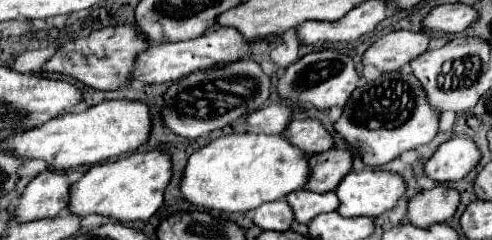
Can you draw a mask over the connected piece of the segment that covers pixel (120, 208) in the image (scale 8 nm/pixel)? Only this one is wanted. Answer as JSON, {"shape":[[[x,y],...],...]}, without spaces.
{"shape":[[[149,151],[149,153],[135,153],[131,157],[119,159],[119,161],[107,161],[101,165],[93,165],[79,181],[75,181],[69,187],[69,205],[67,211],[77,217],[87,217],[87,215],[103,215],[103,217],[113,217],[117,221],[129,223],[129,221],[147,221],[163,203],[163,191],[171,179],[171,161],[169,155],[161,151]]]}

